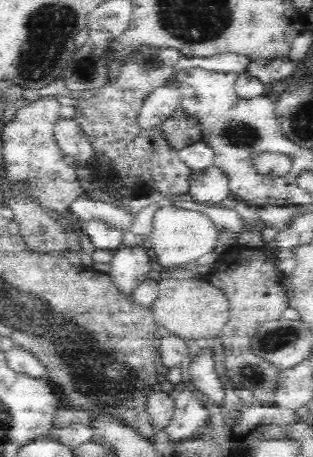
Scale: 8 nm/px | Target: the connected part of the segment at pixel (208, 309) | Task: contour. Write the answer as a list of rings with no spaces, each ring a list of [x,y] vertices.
[[[161,278],[157,281],[158,292],[152,311],[154,311],[155,323],[162,333],[171,333],[184,341],[198,340],[202,338],[214,339],[230,321],[231,304],[223,289],[213,285],[207,278],[178,279]]]

